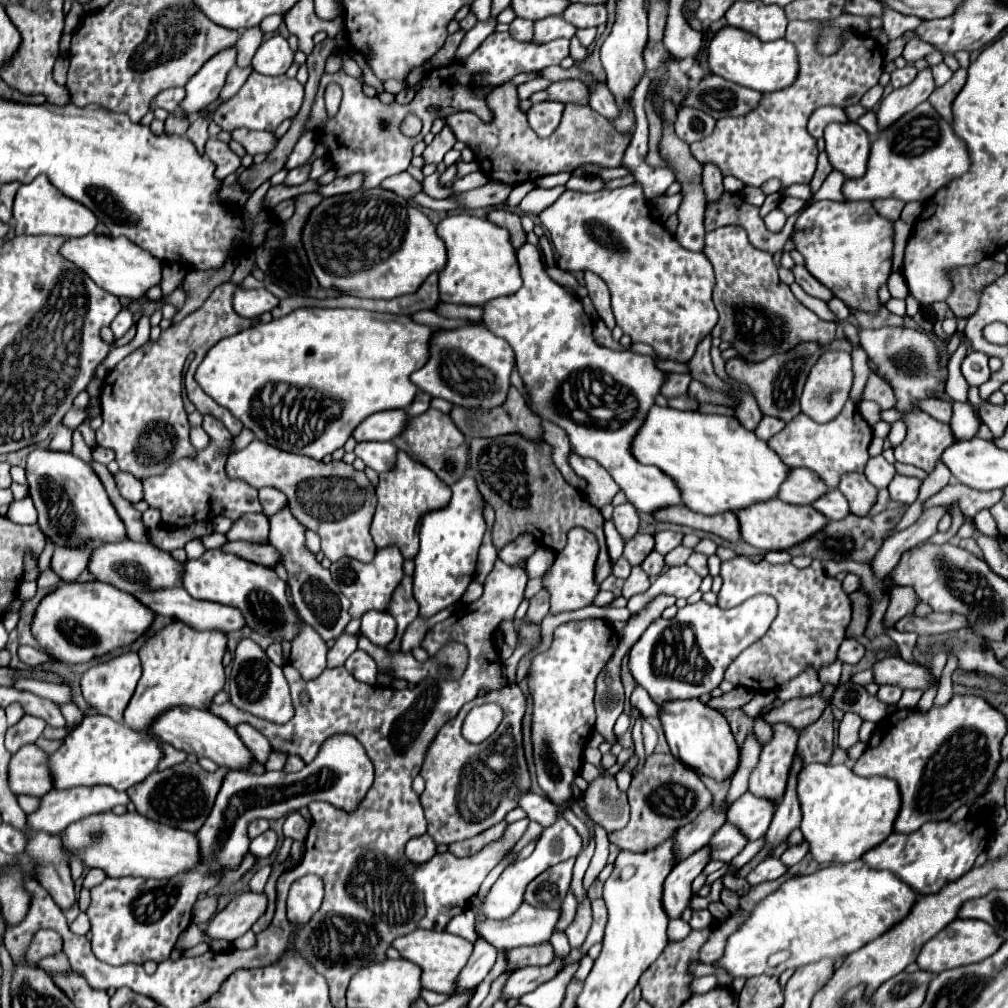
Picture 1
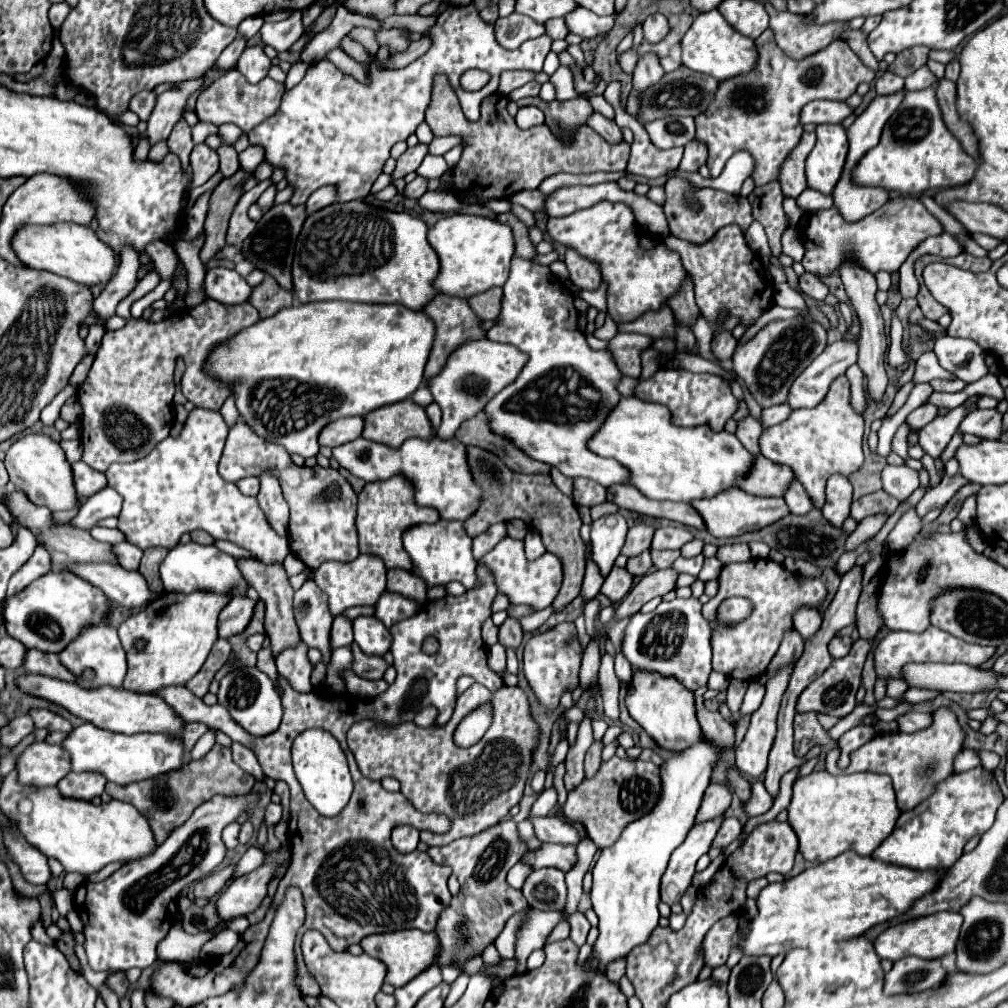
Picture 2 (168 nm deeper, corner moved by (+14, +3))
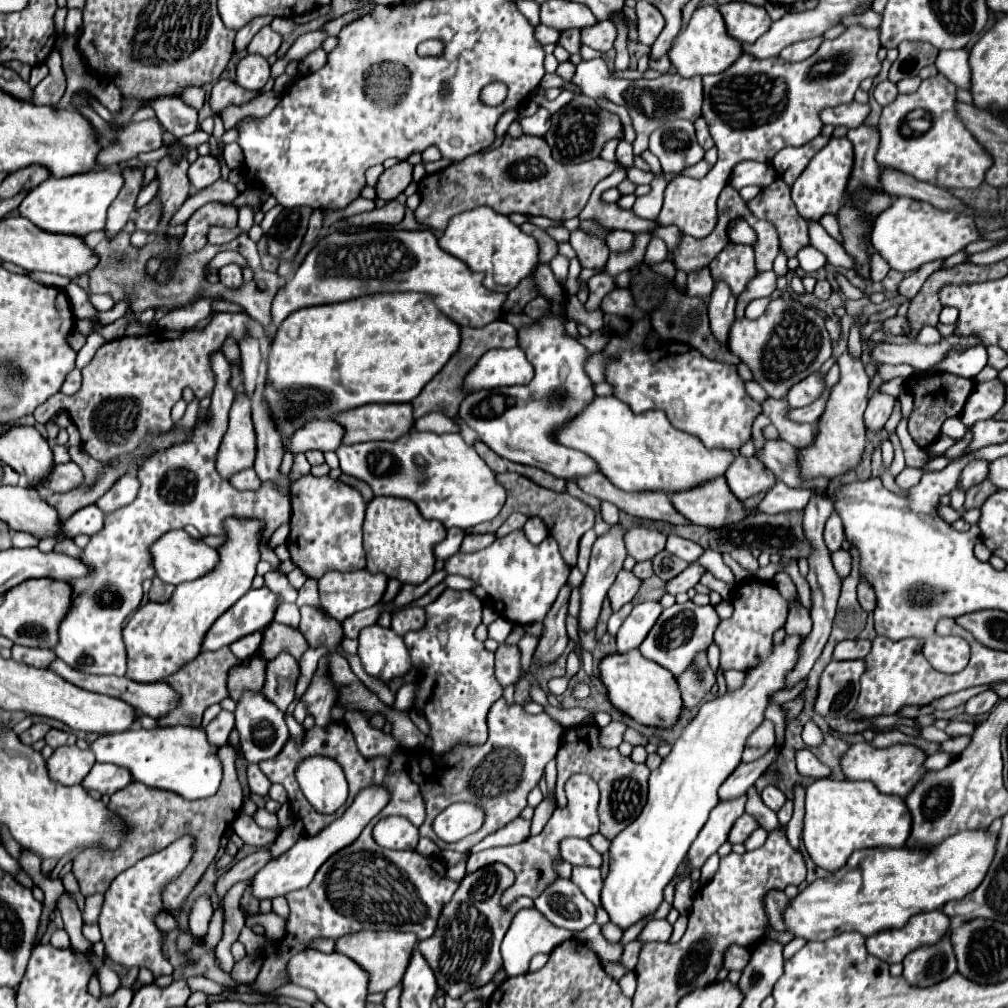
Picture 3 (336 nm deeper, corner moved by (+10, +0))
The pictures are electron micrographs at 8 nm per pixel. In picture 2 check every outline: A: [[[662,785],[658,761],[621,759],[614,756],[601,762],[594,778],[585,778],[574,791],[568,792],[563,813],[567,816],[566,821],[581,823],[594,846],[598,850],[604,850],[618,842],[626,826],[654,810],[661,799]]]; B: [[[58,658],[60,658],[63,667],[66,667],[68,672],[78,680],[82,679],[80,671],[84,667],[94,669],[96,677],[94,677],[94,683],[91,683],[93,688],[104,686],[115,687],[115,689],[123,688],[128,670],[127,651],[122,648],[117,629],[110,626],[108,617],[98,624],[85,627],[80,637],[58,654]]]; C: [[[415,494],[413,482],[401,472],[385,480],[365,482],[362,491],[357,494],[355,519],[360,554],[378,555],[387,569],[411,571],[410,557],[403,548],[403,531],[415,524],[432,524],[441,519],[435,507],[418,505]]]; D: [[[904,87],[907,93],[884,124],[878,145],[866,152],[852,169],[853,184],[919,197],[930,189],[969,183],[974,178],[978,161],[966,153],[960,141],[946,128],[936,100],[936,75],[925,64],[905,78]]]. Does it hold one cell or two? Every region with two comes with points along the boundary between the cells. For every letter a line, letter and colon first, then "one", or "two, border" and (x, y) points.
A: one
B: one
C: one
D: two, border (936, 83), (921, 90), (907, 91)

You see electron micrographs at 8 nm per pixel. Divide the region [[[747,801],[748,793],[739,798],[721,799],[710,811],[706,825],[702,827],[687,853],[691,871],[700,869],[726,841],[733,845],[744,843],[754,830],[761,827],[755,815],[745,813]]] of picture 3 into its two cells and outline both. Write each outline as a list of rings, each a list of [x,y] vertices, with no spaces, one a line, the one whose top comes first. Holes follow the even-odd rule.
[[[748,793],[739,798],[721,799],[721,802],[710,811],[706,825],[702,827],[687,853],[691,871],[700,869],[704,862],[728,841],[734,823],[745,814],[747,801]]]
[[[745,813],[734,823],[734,827],[732,827],[732,830],[728,835],[727,842],[731,842],[733,845],[744,843],[744,841],[747,840],[746,838],[748,838],[754,830],[760,827],[760,823],[758,823],[755,815]]]

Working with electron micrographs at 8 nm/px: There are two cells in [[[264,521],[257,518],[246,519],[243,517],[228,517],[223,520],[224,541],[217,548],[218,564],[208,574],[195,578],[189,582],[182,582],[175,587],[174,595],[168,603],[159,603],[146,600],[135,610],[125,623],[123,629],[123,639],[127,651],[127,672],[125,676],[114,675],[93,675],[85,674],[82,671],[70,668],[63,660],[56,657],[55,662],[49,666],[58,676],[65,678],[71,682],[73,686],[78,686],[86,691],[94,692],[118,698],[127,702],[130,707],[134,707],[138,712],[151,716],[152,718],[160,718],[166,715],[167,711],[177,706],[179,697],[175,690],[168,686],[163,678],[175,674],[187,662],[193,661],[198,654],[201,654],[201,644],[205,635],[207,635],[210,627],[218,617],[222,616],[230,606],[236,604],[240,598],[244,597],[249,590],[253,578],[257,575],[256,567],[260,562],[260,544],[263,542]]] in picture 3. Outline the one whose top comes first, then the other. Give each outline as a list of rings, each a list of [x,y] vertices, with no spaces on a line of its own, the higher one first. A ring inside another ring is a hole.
[[[228,517],[223,520],[224,541],[217,548],[218,564],[208,574],[175,587],[168,603],[146,600],[125,623],[126,676],[136,682],[161,682],[201,654],[201,644],[210,627],[249,590],[260,562],[264,521]]]
[[[56,657],[55,662],[49,666],[50,670],[53,670],[58,676],[65,678],[66,681],[71,682],[73,686],[78,686],[86,691],[94,692],[96,694],[102,694],[111,696],[112,698],[118,698],[127,702],[130,707],[134,707],[138,712],[151,716],[152,718],[160,718],[162,715],[166,715],[167,711],[177,706],[179,697],[175,693],[175,690],[171,689],[164,681],[152,682],[152,683],[140,683],[131,678],[125,676],[114,676],[114,675],[93,675],[85,674],[82,671],[70,668],[66,665],[63,660]]]

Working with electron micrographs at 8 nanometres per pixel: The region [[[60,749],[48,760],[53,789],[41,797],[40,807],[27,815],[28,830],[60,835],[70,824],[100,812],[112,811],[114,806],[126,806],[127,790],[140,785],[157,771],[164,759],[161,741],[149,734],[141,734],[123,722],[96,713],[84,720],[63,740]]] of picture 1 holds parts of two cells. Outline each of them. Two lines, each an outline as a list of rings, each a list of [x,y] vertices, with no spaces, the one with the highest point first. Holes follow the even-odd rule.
[[[99,713],[84,717],[77,727],[69,731],[63,743],[48,760],[53,789],[110,785],[117,793],[125,793],[155,773],[165,756],[162,742],[155,737],[141,734],[125,726],[123,722],[116,722]]]
[[[110,785],[76,786],[73,789],[52,789],[41,797],[40,807],[27,815],[28,830],[43,832],[50,835],[60,835],[60,832],[70,824],[100,812],[112,811],[114,806],[126,806],[130,802],[127,793],[117,793]]]

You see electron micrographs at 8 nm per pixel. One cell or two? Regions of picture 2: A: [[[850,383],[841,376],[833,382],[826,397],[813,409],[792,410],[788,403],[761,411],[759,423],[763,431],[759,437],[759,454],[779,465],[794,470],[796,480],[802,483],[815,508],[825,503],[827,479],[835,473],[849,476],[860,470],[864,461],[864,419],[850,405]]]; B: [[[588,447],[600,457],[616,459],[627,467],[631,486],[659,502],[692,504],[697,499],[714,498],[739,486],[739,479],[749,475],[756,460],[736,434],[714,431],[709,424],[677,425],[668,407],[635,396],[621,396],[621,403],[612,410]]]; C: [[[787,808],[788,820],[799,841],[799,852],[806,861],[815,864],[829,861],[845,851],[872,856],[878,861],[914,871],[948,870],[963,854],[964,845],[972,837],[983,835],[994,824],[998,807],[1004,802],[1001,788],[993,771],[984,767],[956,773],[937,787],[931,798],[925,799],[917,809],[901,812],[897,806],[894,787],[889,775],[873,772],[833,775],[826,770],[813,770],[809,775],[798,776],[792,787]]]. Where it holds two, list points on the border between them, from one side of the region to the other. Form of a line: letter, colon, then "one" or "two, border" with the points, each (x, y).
A: two, border (793, 410), (783, 420), (763, 428)
B: one
C: two, border (901, 812), (897, 816), (892, 830), (871, 853), (872, 855)

